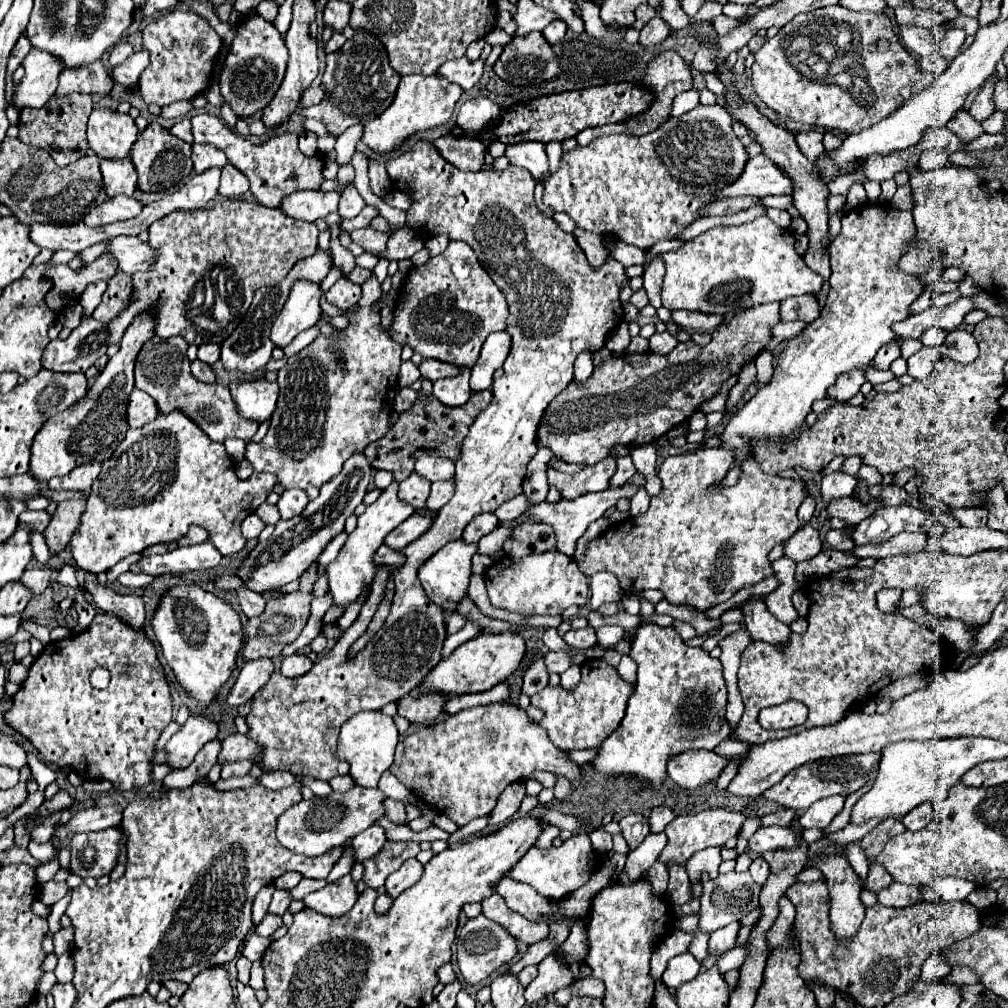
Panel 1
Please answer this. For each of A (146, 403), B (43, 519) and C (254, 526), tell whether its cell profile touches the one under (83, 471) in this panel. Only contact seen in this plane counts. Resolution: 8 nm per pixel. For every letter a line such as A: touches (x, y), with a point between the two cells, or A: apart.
A: apart
B: apart
C: apart

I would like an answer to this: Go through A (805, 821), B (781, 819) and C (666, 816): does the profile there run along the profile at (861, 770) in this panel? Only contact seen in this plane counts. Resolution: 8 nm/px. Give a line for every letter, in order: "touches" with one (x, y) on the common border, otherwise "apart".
A: touches (821, 798)
B: touches (791, 808)
C: apart

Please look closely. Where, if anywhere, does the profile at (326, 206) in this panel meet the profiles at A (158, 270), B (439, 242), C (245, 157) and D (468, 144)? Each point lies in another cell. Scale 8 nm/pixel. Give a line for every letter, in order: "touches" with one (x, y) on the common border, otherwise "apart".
A: touches (295, 217)
B: apart
C: touches (298, 191)
D: apart

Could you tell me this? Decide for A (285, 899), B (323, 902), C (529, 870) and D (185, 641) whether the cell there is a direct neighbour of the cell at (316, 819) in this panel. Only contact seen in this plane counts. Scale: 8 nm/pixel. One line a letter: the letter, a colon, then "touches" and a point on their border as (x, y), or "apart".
A: apart
B: apart
C: apart
D: apart

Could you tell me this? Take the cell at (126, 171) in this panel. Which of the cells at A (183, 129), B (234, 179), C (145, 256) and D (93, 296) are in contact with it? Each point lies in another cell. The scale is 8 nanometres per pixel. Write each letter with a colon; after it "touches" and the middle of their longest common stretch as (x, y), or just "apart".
A: apart
B: apart
C: apart
D: apart

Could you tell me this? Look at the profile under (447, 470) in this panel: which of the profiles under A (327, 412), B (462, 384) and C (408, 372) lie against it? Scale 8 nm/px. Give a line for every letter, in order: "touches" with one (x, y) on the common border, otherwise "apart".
A: apart
B: apart
C: apart

